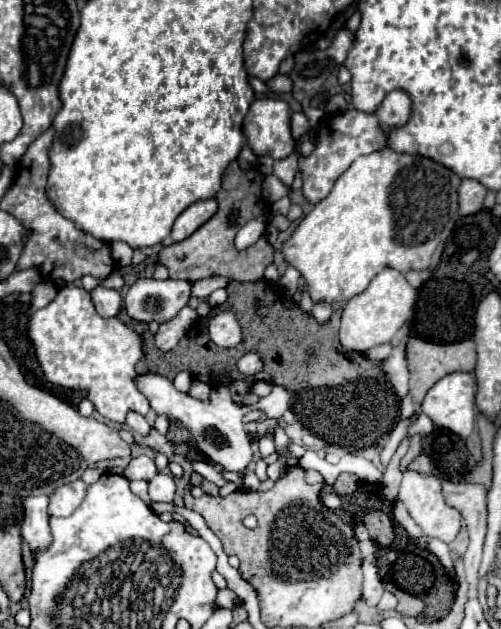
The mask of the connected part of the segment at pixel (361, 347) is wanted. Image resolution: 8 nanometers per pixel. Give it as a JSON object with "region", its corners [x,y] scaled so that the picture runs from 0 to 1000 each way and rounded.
{"region":[[[766,428],[762,434],[754,434],[739,447],[735,459],[703,472],[683,494],[683,517],[679,517],[683,552],[727,561],[747,548],[774,545],[786,536],[786,529],[818,507],[818,498],[830,482],[830,469],[834,469],[830,459],[806,444],[798,431]]]}

